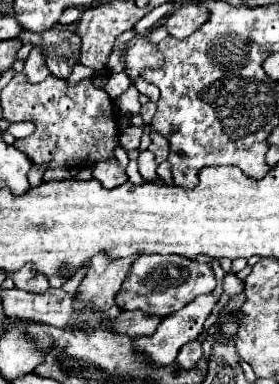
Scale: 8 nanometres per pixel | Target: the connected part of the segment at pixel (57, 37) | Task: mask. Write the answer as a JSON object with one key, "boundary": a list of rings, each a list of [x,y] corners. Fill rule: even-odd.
{"boundary":[[[53,27],[43,33],[23,31],[21,41],[33,43],[33,45],[43,45],[47,65],[49,65],[51,73],[59,79],[67,79],[71,75],[73,67],[77,65],[81,39],[75,35],[73,27],[67,27],[61,31],[59,31],[59,27]]]}

